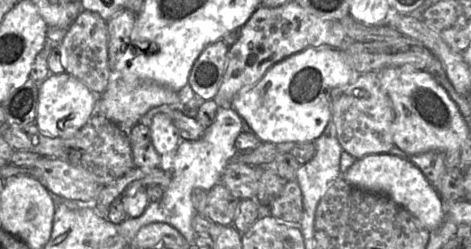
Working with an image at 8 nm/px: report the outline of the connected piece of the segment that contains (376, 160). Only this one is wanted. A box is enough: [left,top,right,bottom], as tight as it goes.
[342,153,447,231]

